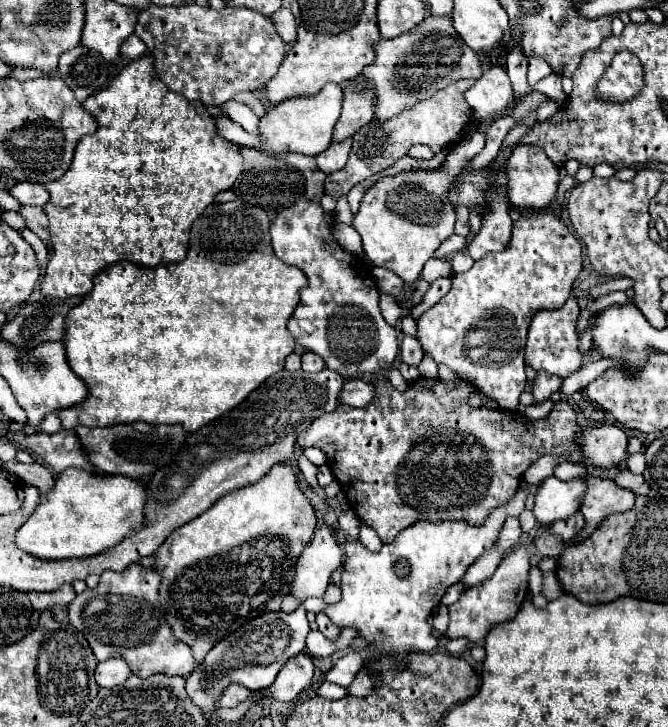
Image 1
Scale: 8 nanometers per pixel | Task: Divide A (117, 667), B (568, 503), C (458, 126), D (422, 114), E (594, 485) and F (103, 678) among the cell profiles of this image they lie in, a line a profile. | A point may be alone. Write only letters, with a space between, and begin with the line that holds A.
A F
B
C D
E

